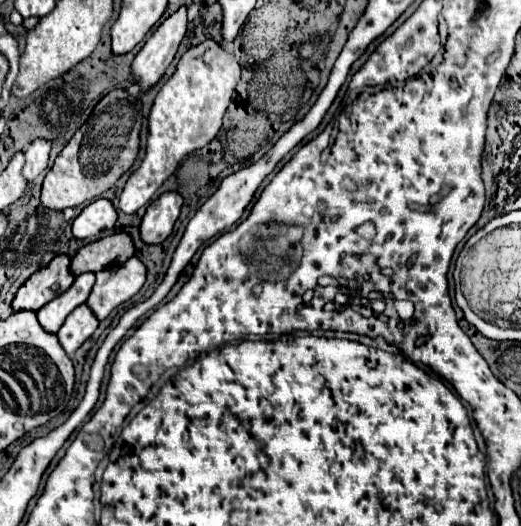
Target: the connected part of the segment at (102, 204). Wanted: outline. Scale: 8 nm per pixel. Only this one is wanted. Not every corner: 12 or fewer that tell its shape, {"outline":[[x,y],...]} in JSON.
{"outline":[[96,199],[72,223],[76,239],[96,237],[116,225],[116,209]]}

